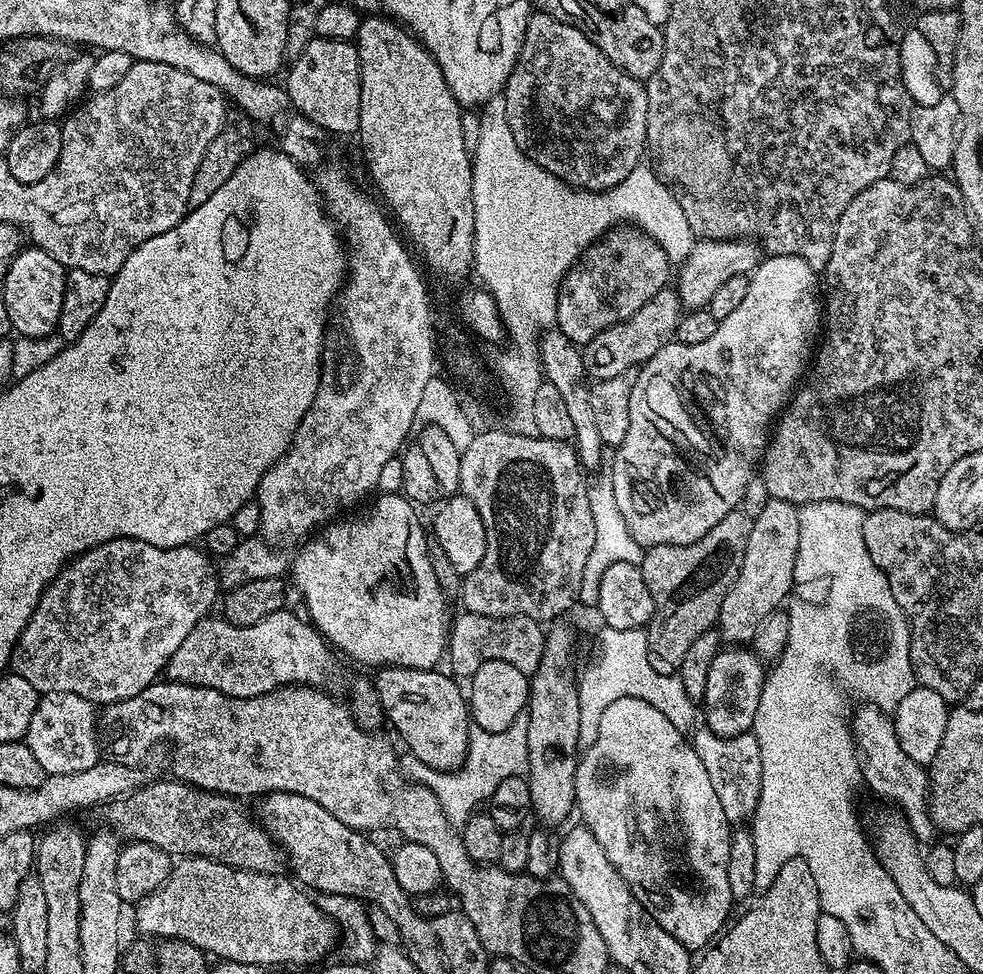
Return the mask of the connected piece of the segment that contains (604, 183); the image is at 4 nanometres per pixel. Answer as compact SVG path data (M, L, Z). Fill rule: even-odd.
M536 10L529 15L522 50L518 54L518 62L506 82L502 95L506 102L506 118L510 121L510 131L514 134L514 142L518 142L520 149L534 163L542 166L542 170L554 174L571 188L585 188L588 192L604 192L608 188L618 186L618 182L622 182L622 178L626 178L626 174L630 174L630 170L634 170L645 159L648 143L646 134L647 87L630 74L623 72L618 66L614 66L614 62L610 62L610 58L606 58L606 54L602 54L602 50L598 46L594 46L594 42L590 42L590 38L586 38L586 34L582 34L582 30L554 18L548 12Z

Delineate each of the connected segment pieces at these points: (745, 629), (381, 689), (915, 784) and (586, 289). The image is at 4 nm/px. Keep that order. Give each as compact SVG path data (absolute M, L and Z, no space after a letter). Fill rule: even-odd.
M768 499L766 506L753 519L750 539L746 541L746 554L742 558L738 578L734 578L722 602L718 631L725 645L751 645L754 634L758 634L758 626L762 626L765 618L789 599L798 554L799 513L800 508L797 505L785 500Z
M385 666L375 673L374 683L380 695L381 711L387 723L389 720L404 739L408 747L405 749L410 755L418 758L418 762L434 766L434 770L454 772L464 764L474 725L470 719L470 700L465 689L463 692L447 671L440 671Z
M860 706L853 711L851 718L852 738L856 742L856 755L860 758L860 774L863 783L884 800L889 800L889 805L895 806L903 820L908 824L908 828L916 835L917 841L931 841L932 835L937 835L936 823L932 820L932 815L928 813L928 774L925 765L914 762L902 750L898 742L898 734L895 733L893 717L889 713L881 712L879 708L871 706Z
M617 226L593 242L564 275L558 290L555 327L570 342L583 346L602 330L642 310L650 298L669 287L670 263L666 250L635 226Z

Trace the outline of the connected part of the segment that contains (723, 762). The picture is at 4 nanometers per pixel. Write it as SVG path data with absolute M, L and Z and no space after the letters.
M700 726L691 733L690 743L698 758L702 758L702 766L706 766L706 775L714 790L718 790L718 802L722 802L722 810L726 810L728 821L751 821L762 794L762 750L756 735L747 732L734 738L722 738L707 726Z

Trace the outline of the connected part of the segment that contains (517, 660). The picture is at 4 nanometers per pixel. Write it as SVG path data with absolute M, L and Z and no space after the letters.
M466 611L459 615L457 620L455 617L451 621L446 649L447 659L452 659L451 671L457 677L471 678L482 662L491 660L510 662L510 666L518 666L518 670L529 678L538 670L543 662L544 650L545 629L541 621L525 616L487 616Z

